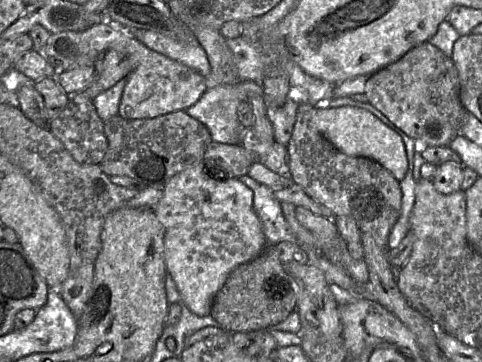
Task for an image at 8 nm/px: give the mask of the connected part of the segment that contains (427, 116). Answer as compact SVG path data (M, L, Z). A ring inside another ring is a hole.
M429 42L409 50L396 62L367 77L364 94L368 102L419 146L449 146L460 133L443 116L431 99L431 86L448 68L448 58Z

